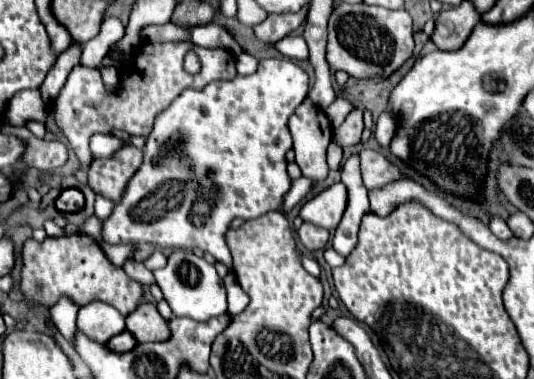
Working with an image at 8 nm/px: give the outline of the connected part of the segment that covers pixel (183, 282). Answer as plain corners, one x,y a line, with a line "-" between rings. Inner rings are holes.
175,250
169,256
167,266
155,270
153,276
175,316
187,316
197,322
205,322
213,316
227,314
227,292
221,278
217,276
215,266
201,256
195,256
191,250

